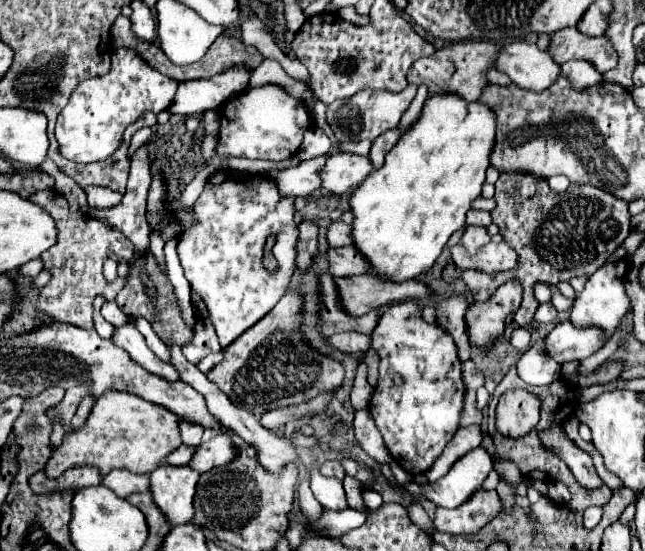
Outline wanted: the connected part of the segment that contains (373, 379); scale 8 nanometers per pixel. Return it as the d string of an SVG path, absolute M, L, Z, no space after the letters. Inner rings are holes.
M369 348L369 350L365 352L363 362L365 362L367 368L369 368L369 384L375 386L375 384L377 384L377 368L379 368L379 356L377 356L377 352L375 352L373 348Z

